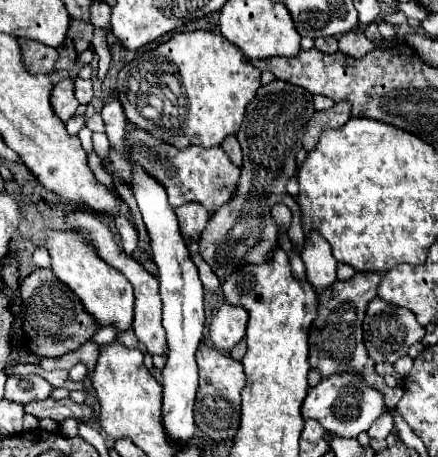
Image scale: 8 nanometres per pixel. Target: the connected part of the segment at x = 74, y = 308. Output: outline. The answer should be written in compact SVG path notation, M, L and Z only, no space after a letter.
M36 269L30 273L22 285L22 329L28 337L28 349L38 357L62 357L82 343L90 341L100 329L94 317L82 307L82 301L72 293L72 289L60 283L50 269Z

